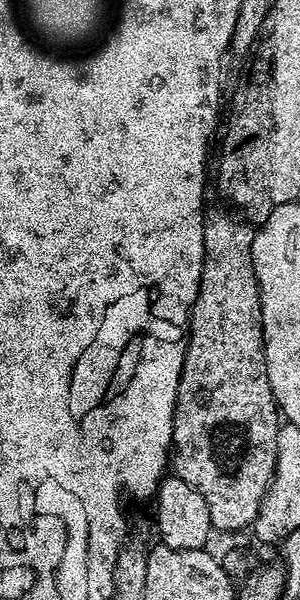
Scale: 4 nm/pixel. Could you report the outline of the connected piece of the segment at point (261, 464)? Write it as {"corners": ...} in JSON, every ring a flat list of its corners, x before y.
{"corners":[[210,215,205,221,203,274,199,294,189,314,185,362,173,415,172,451,175,455,171,460,172,467,187,486,195,486,195,490,203,494,211,510,211,522,218,533,237,532,256,521,263,498,273,482,277,435,283,423,267,378,261,295,251,258,253,234,254,229,241,218]]}

